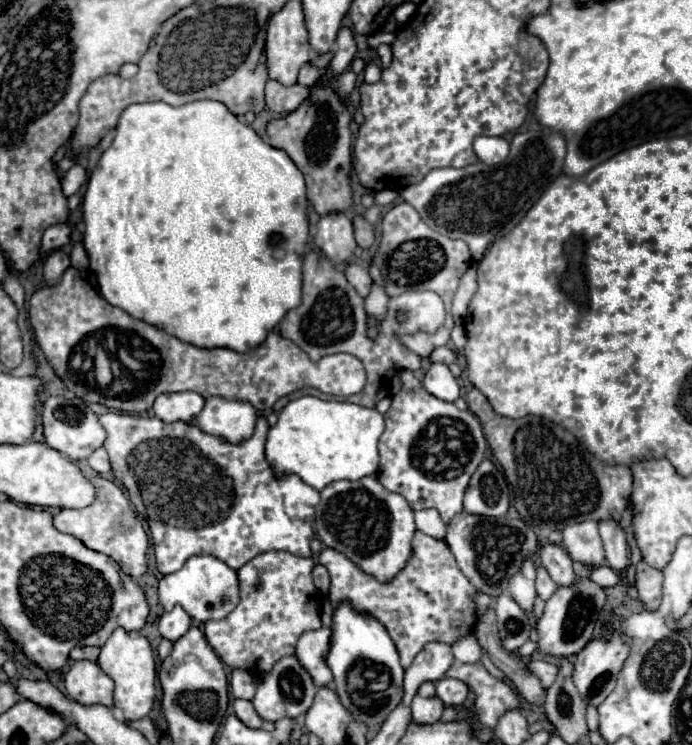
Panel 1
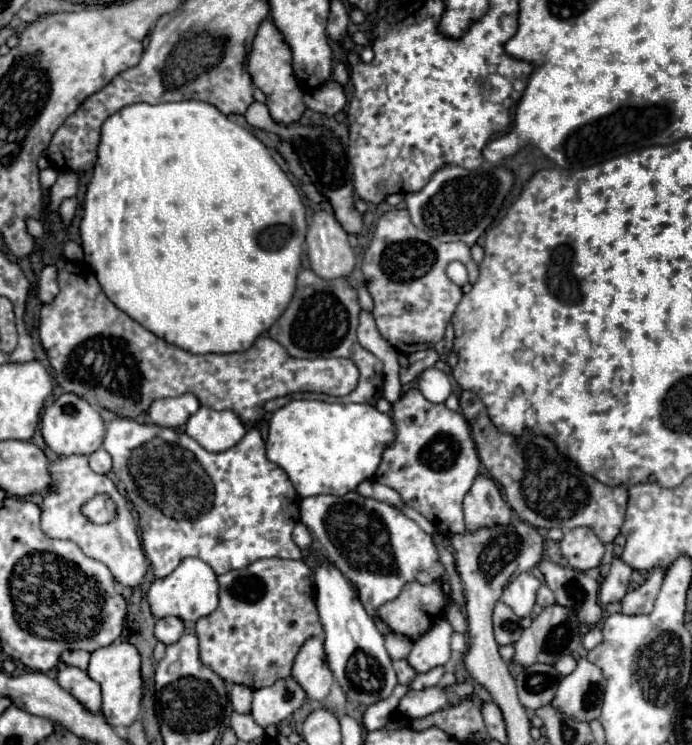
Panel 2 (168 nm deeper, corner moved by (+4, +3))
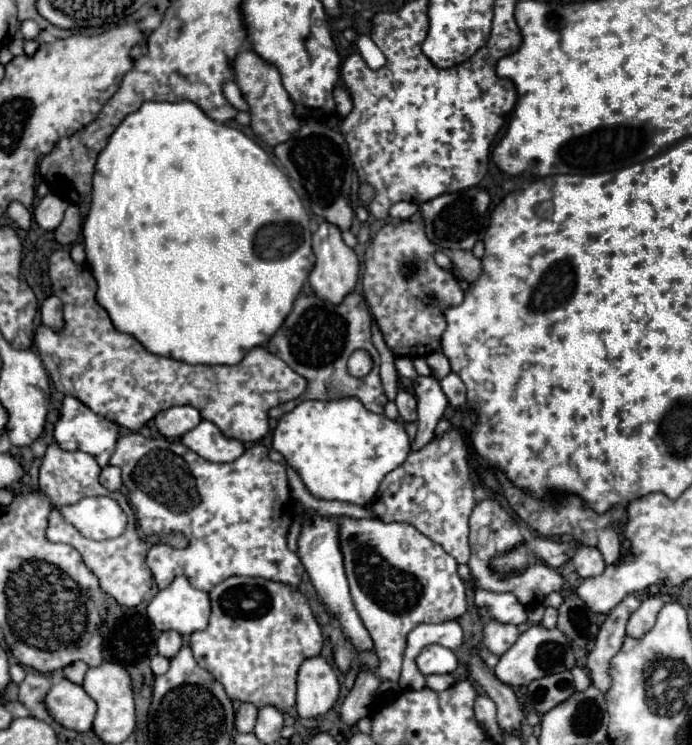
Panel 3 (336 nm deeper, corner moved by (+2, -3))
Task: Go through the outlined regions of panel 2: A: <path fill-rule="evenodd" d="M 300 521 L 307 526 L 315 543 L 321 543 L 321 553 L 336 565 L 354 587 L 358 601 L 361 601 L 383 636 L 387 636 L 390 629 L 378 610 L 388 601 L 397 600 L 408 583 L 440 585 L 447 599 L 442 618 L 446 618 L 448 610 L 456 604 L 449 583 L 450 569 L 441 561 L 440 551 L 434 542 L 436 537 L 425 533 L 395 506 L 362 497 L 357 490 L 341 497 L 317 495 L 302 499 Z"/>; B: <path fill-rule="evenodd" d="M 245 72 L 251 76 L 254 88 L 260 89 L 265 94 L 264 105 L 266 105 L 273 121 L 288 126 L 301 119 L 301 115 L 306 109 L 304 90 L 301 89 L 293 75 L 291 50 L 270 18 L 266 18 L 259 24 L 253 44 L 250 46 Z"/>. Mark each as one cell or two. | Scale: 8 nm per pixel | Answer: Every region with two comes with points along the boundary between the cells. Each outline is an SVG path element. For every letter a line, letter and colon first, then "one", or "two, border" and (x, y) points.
A: one
B: one

